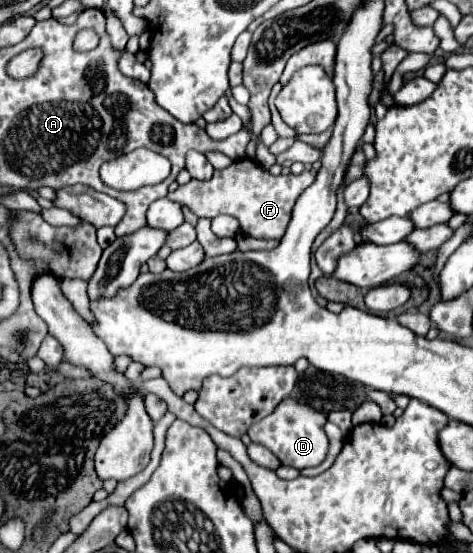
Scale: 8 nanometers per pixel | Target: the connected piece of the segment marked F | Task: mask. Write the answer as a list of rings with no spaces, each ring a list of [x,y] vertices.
[[[240,159],[228,165],[226,169],[214,171],[212,179],[208,181],[192,179],[184,187],[178,187],[176,193],[170,193],[170,199],[188,205],[198,217],[214,219],[218,215],[232,215],[238,219],[240,229],[250,237],[282,239],[290,223],[290,215],[298,195],[302,195],[302,191],[310,187],[314,179],[316,179],[314,169],[306,169],[300,175],[290,173],[274,177],[252,159]]]

